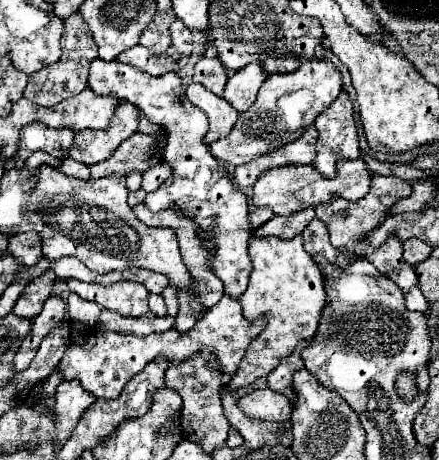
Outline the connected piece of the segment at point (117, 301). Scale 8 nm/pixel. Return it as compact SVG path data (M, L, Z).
M67 279L69 291L77 293L87 301L95 301L101 307L115 311L123 317L143 317L147 307L147 289L133 281L117 281L111 285L83 283L75 279Z

